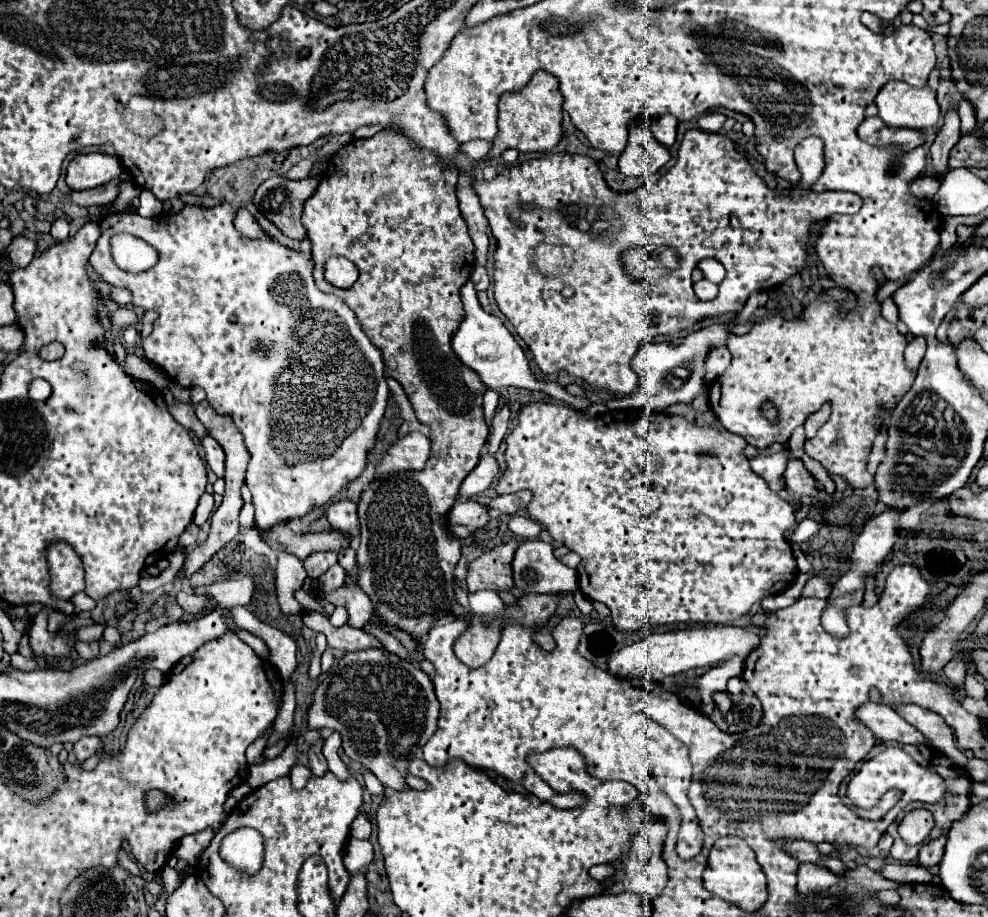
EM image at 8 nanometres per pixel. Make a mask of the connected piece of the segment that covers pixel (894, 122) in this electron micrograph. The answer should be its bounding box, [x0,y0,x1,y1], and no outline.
[878,81,940,129]

